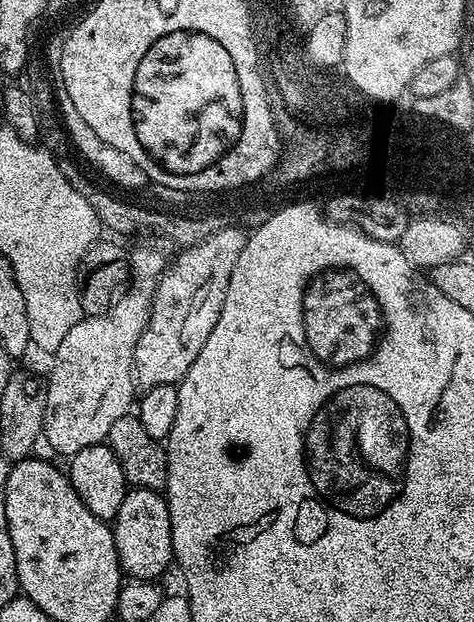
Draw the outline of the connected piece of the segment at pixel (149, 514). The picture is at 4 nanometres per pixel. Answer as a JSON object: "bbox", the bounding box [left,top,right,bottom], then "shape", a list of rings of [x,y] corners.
{"bbox":[112,487,174,580],"shape":[[[145,487],[129,490],[122,501],[122,509],[118,509],[112,527],[112,536],[116,542],[116,552],[120,558],[120,569],[125,576],[134,579],[159,580],[160,574],[174,563],[172,554],[172,526],[170,525],[170,509],[167,498],[159,491],[151,491]]]}

